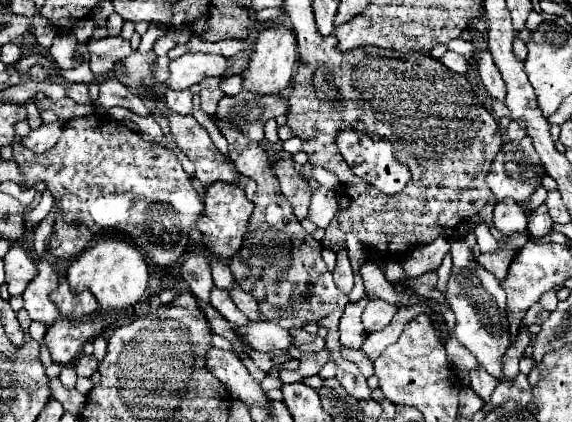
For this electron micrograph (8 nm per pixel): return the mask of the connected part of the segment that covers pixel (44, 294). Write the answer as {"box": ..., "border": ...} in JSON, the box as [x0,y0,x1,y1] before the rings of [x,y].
{"box":[24,261,60,323],"border":[[[38,261],[38,275],[30,281],[30,285],[24,291],[24,309],[28,311],[32,321],[40,323],[54,323],[60,317],[60,311],[56,303],[50,301],[50,293],[58,287],[58,275],[54,267],[46,261]]]}

